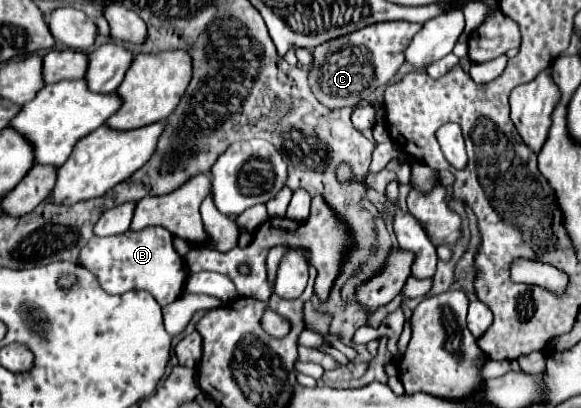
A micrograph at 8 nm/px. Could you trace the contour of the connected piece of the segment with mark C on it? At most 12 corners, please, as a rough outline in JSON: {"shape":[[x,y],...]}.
{"shape":[[387,21],[313,51],[309,85],[355,107],[405,63],[419,23]]}

